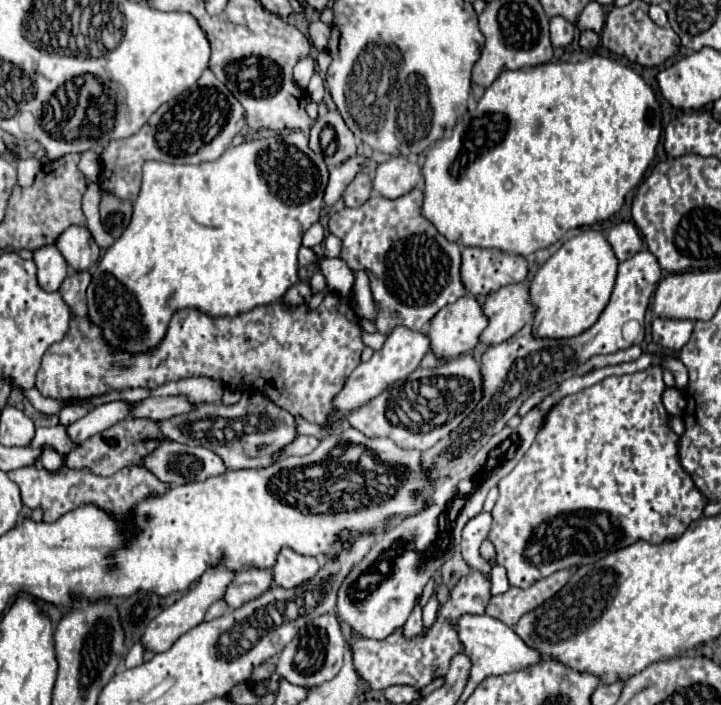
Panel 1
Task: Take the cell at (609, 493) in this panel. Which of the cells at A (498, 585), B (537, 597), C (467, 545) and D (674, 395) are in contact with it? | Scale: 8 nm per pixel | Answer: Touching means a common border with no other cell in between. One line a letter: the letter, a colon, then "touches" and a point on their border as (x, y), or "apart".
A: touches (505, 570)
B: touches (544, 576)
C: touches (490, 524)
D: touches (663, 403)

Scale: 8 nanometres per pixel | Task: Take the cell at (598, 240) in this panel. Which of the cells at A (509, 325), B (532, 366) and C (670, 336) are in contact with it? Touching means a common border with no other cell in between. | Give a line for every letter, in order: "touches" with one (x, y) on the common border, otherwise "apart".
A: touches (531, 302)
B: touches (586, 328)
C: apart

